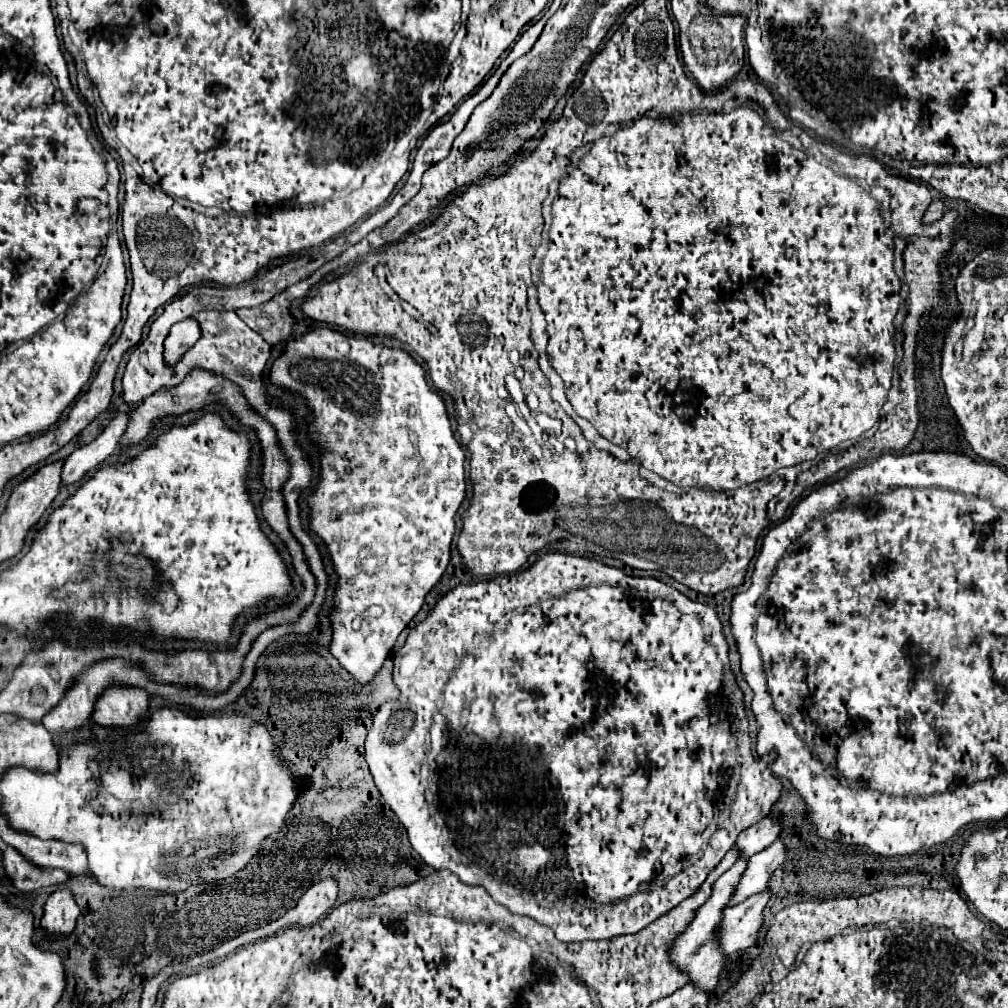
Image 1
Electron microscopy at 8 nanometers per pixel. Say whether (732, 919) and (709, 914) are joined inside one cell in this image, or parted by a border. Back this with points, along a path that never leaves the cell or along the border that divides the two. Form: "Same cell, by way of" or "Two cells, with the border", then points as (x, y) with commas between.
Two cells, with the border (726, 956), (720, 951), (719, 942), (716, 941), (715, 932), (716, 929), (719, 927), (723, 912), (727, 909), (727, 906)

